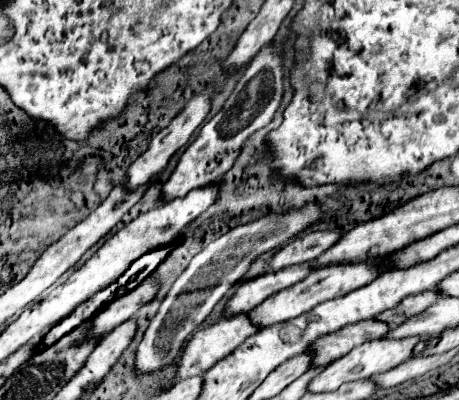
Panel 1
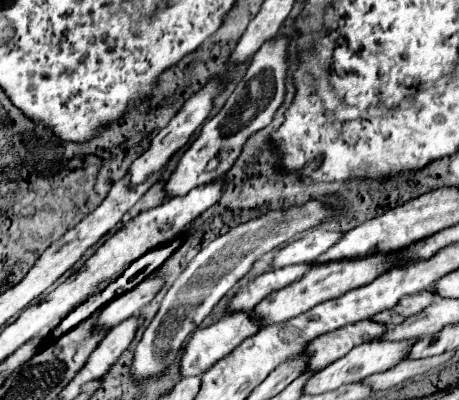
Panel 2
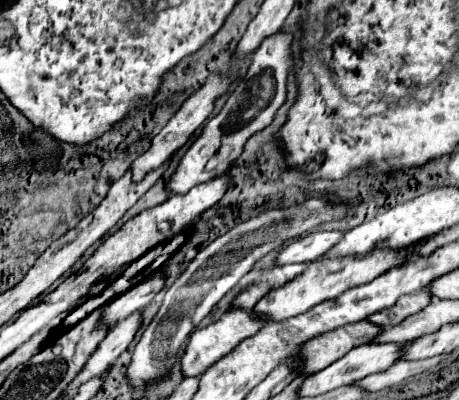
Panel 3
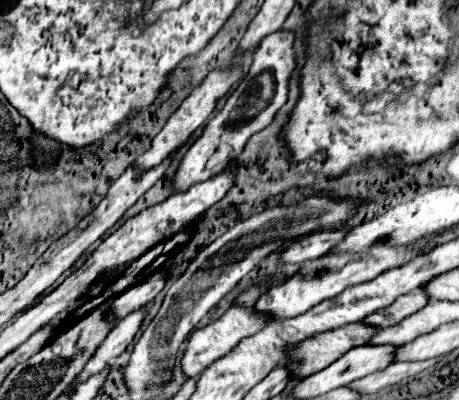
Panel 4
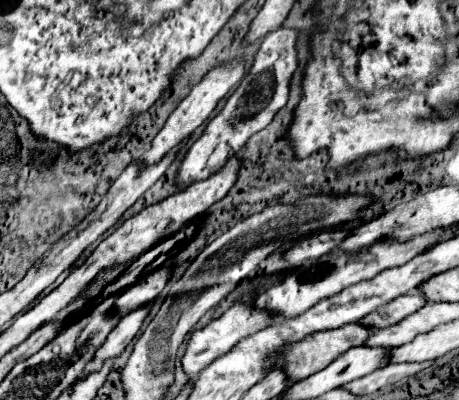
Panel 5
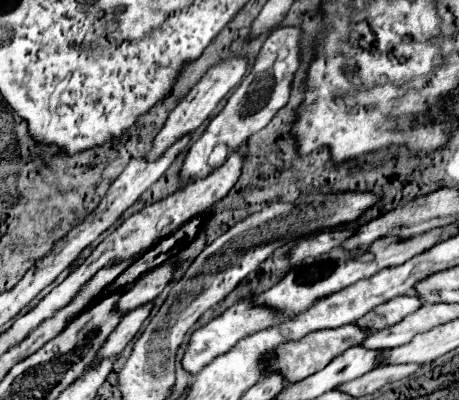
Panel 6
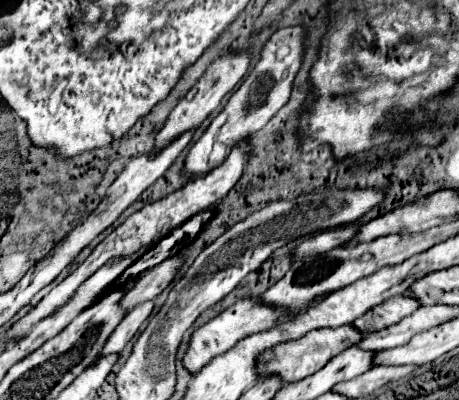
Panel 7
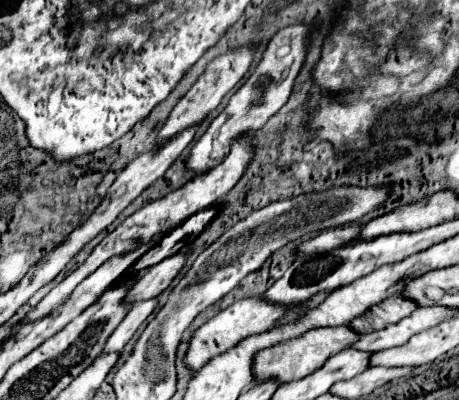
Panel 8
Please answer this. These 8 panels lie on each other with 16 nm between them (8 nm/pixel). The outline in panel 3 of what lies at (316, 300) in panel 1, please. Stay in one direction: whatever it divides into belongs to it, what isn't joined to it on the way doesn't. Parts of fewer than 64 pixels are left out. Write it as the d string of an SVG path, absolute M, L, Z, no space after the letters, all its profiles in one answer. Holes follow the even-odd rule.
M376 248L376 252L368 252L368 256L344 256L344 258L332 258L332 260L306 262L304 274L298 276L296 280L288 282L286 286L272 290L268 296L264 296L256 304L254 316L260 316L260 320L264 320L264 322L280 322L280 320L294 318L298 314L308 312L310 308L314 308L316 304L320 304L324 300L332 300L332 298L340 296L348 288L368 284L368 280L374 280L388 268L394 268L396 264L400 266L404 262L406 262L406 248L398 248L398 250Z

